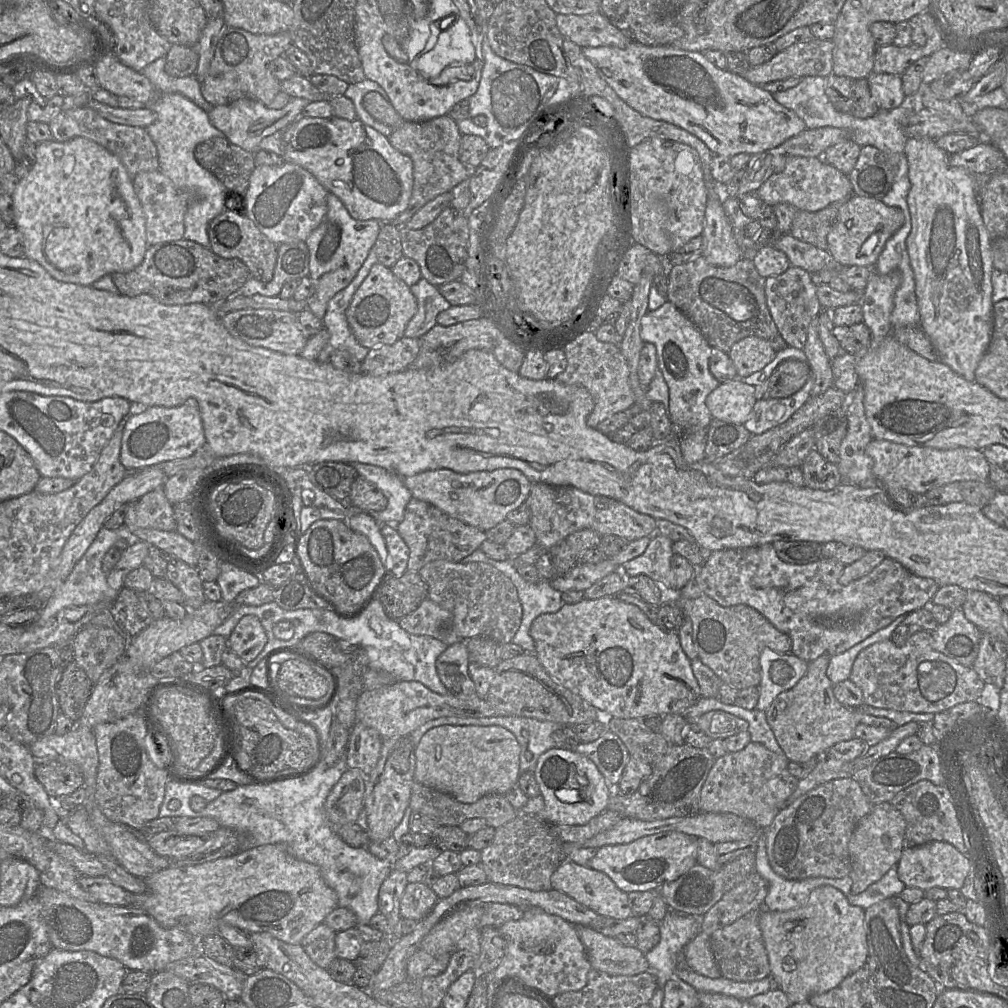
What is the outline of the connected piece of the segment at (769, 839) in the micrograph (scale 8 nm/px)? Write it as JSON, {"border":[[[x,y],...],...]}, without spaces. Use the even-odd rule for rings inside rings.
{"border":[[[852,778],[823,783],[787,804],[764,831],[768,862],[772,870],[788,880],[849,876],[848,842],[858,821],[873,804]]]}

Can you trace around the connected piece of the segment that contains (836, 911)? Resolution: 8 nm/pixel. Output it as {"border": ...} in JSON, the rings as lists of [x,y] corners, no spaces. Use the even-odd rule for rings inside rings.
{"border":[[[822,885],[815,888],[811,892],[806,903],[799,908],[788,911],[770,911],[762,909],[759,915],[759,927],[762,932],[764,945],[768,955],[770,972],[777,979],[779,989],[786,994],[792,1004],[805,1002],[808,1001],[808,999],[813,995],[828,992],[838,986],[846,977],[856,972],[863,966],[867,958],[867,939],[864,926],[864,917],[865,910],[863,908],[851,905],[842,892],[830,885]]]}

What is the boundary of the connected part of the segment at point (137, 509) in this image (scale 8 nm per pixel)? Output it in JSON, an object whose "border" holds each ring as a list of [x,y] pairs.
{"border":[[[163,487],[155,488],[129,504],[124,518],[124,533],[138,528],[176,531],[174,506],[167,500]]]}

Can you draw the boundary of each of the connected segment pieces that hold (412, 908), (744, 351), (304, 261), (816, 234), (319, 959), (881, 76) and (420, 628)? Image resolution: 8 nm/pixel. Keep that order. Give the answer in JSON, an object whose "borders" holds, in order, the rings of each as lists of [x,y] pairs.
{"borders":[[[[408,883],[400,899],[400,916],[419,921],[430,912],[438,900],[435,892],[424,883]]],[[[748,336],[733,344],[728,355],[736,368],[737,378],[745,378],[763,369],[776,353],[765,339]]],[[[305,242],[282,243],[277,246],[277,260],[273,278],[268,282],[249,277],[236,292],[241,296],[260,294],[278,296],[283,284],[309,275],[309,250]]],[[[834,202],[816,212],[797,210],[789,234],[802,242],[827,250],[827,234],[833,227],[843,202]]],[[[320,923],[305,935],[300,945],[317,966],[327,969],[336,958],[335,935],[334,930]]],[[[872,72],[867,77],[867,81],[871,96],[879,110],[895,109],[905,100],[901,75]]],[[[426,598],[412,613],[398,621],[410,634],[429,636],[450,646],[462,641],[454,627],[452,614]]]]}

